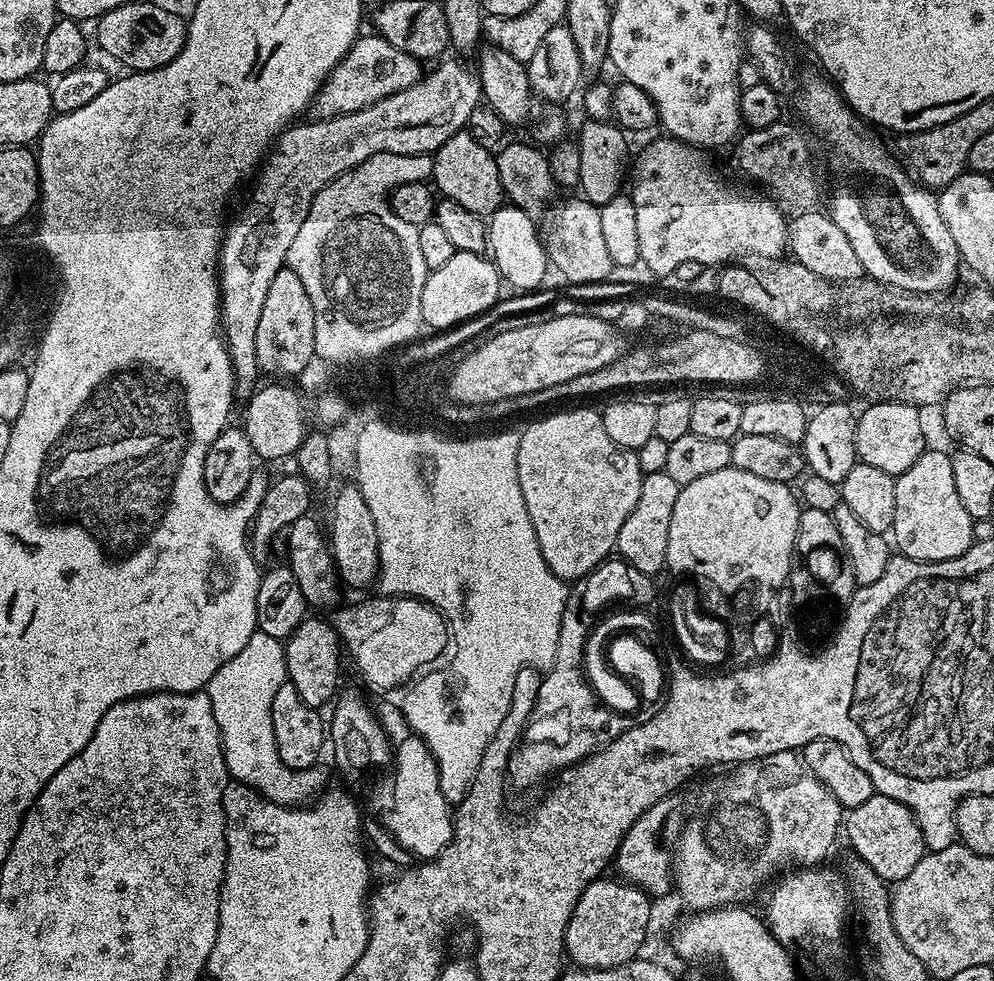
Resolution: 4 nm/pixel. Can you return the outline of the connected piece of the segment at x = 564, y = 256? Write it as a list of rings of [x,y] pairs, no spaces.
[[[585,198],[577,199],[568,200],[556,209],[553,207],[547,213],[548,221],[542,224],[542,239],[548,263],[568,279],[569,285],[603,284],[611,277],[608,275],[614,272],[614,265],[602,234],[600,206]]]

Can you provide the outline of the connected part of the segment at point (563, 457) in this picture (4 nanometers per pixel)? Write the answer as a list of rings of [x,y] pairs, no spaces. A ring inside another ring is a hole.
[[[597,409],[556,412],[520,432],[518,486],[522,486],[542,558],[559,580],[583,581],[613,555],[618,530],[638,502],[643,477],[635,451],[619,448],[606,434]]]

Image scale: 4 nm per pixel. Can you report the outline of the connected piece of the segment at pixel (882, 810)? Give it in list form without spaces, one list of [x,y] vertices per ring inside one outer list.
[[[873,794],[862,802],[862,806],[851,809],[843,817],[842,832],[848,835],[848,844],[853,848],[855,859],[866,862],[878,878],[886,882],[898,882],[918,866],[918,862],[926,851],[922,830],[918,826],[916,816],[902,802],[894,802],[894,798],[886,798]]]

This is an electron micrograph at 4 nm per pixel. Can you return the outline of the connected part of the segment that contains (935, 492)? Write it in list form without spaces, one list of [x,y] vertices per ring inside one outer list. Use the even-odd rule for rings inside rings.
[[[925,450],[910,470],[896,477],[896,505],[890,536],[899,555],[909,556],[911,560],[958,558],[958,554],[974,542],[972,528],[974,522],[970,514],[966,514],[966,506],[962,506],[954,487],[954,466],[947,451]]]

